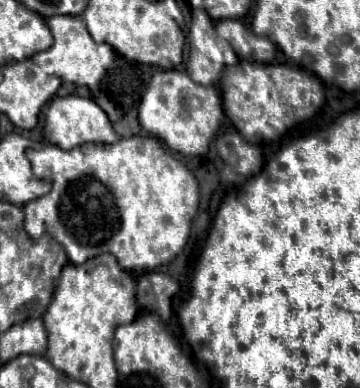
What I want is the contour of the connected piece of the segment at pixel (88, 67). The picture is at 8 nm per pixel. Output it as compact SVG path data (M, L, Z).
M52 16L46 20L52 36L54 36L54 44L32 56L32 60L46 72L46 74L56 74L66 82L74 82L80 86L88 86L94 88L100 84L100 80L104 78L108 66L114 62L114 50L108 44L96 44L92 40L92 36L86 30L86 24L80 16Z

